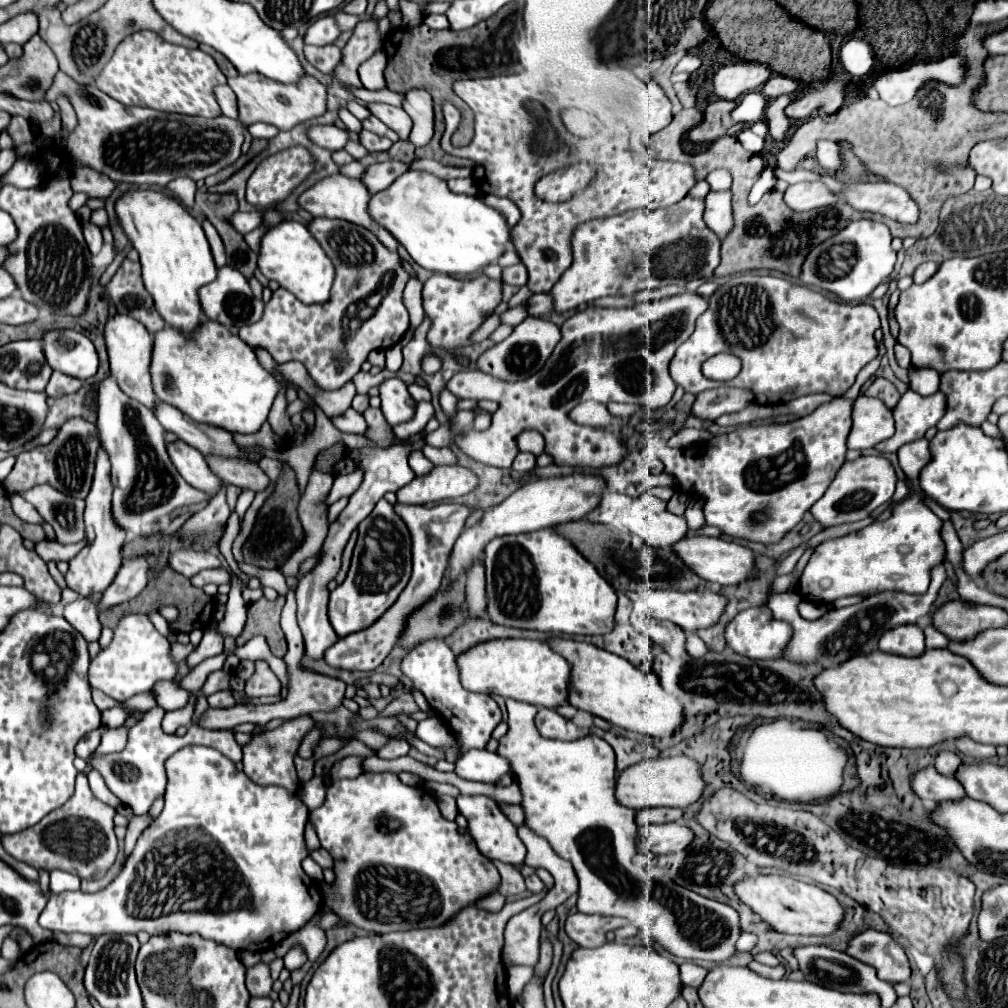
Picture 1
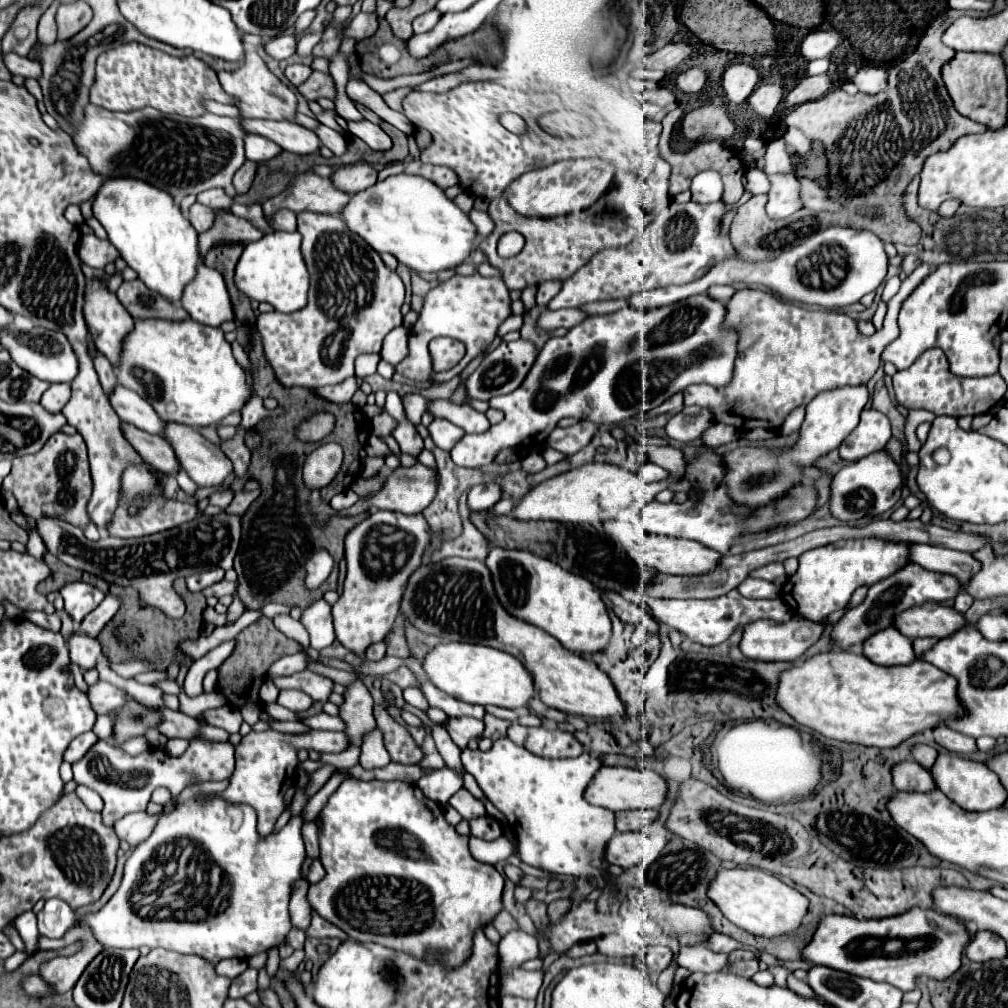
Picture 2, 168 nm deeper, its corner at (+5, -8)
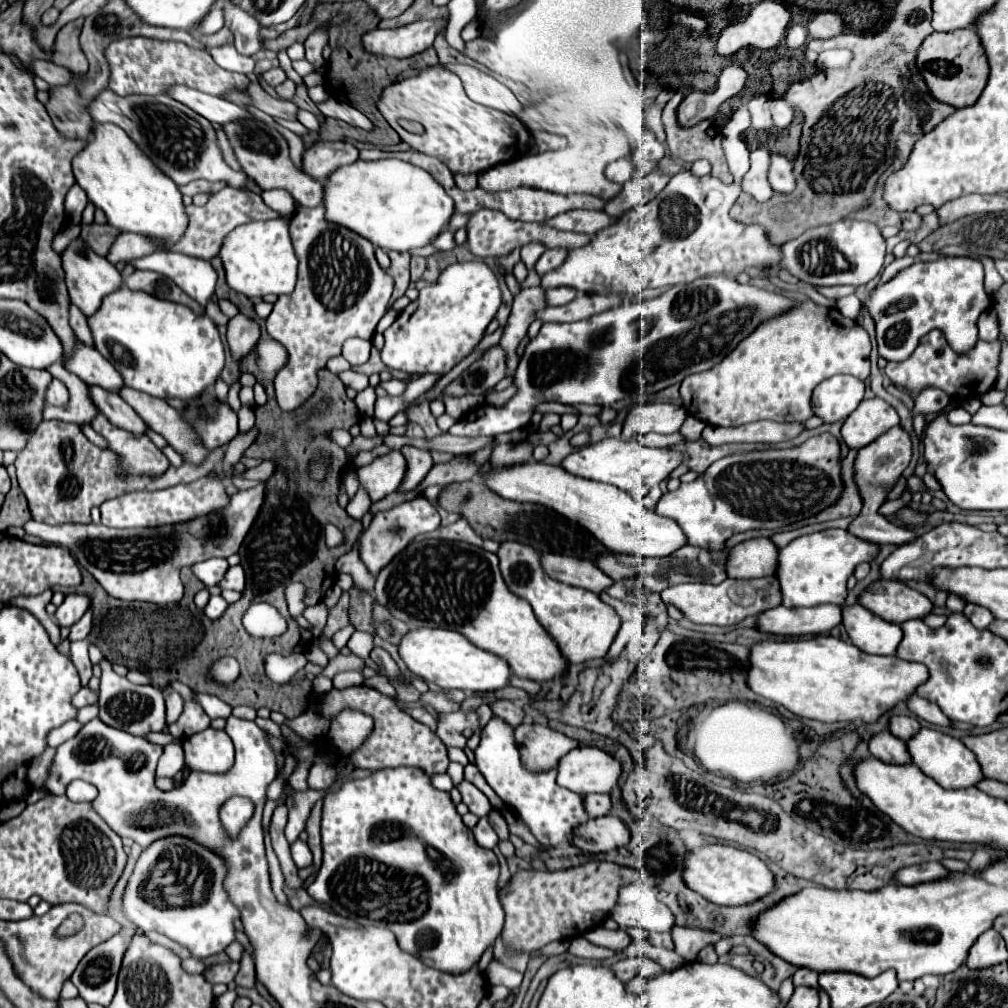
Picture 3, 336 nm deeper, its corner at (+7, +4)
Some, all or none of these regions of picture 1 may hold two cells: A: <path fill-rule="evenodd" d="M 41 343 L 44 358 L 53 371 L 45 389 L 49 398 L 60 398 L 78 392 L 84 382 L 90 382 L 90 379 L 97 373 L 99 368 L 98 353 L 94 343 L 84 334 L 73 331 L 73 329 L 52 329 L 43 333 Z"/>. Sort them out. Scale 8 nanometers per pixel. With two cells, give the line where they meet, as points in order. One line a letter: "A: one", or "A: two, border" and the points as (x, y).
A: two, border (53, 371), (61, 371), (72, 375), (83, 382)

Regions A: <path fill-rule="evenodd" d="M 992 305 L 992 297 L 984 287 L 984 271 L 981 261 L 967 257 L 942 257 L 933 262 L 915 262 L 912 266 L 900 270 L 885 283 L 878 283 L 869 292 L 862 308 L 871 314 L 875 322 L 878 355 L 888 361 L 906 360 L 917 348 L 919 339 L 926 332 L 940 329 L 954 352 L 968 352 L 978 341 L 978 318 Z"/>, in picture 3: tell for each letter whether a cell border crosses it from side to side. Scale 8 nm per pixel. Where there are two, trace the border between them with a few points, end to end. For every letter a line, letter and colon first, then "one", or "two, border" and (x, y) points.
A: one

